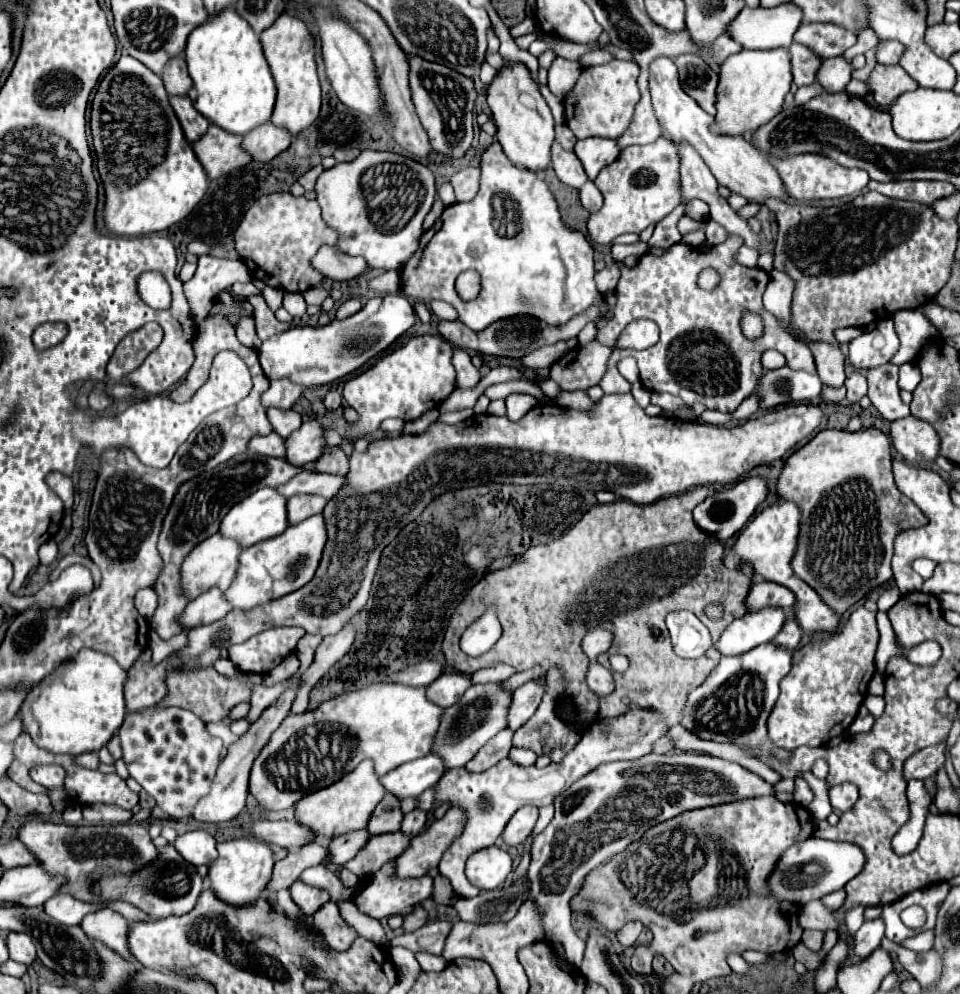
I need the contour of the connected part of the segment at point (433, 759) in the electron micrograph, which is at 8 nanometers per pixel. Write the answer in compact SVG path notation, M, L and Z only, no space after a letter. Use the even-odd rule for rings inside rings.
M425 755L421 759L399 765L397 769L383 775L379 781L383 789L397 799L419 797L425 789L433 787L445 773L443 761L437 755Z

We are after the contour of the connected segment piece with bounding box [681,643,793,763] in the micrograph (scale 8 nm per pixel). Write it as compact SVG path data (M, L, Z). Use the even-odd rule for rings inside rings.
M765 643L747 655L721 657L719 665L709 673L709 677L695 687L685 701L681 725L701 739L711 739L719 743L733 743L739 747L761 749L763 761L775 757L785 763L791 759L791 751L779 749L767 735L767 719L779 697L779 681L791 669L793 651L783 651L783 647Z

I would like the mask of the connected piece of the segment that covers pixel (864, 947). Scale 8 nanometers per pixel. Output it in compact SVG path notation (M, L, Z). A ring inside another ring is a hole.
M881 917L877 919L867 919L861 929L855 933L855 945L853 945L853 951L859 955L859 957L867 957L871 955L875 949L881 947L881 939L885 935L885 923Z

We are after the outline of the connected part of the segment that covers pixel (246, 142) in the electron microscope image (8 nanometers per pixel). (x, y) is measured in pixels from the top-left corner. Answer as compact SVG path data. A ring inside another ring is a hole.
M265 123L253 129L247 137L243 137L241 149L253 157L257 163L269 163L281 151L291 145L291 133L275 127L273 123Z

